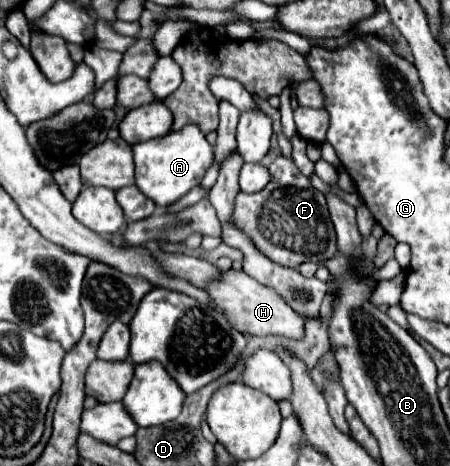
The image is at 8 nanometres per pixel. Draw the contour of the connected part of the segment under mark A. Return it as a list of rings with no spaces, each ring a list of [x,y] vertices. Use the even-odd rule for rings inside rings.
[[[185,126],[183,130],[169,132],[163,138],[139,142],[133,146],[133,154],[135,154],[135,186],[161,208],[175,204],[195,184],[199,184],[205,170],[213,162],[213,148],[205,140],[205,134],[195,126]]]

